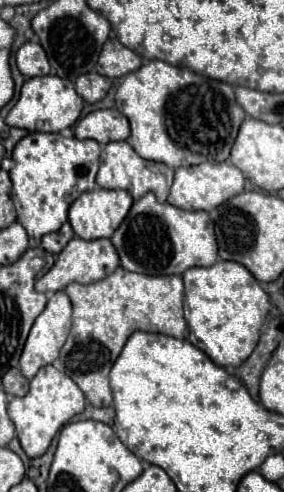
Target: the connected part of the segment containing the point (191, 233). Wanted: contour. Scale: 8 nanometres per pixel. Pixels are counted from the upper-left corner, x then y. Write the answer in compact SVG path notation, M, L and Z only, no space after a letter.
M153 193L133 203L111 241L119 251L123 269L145 275L183 275L189 267L209 267L218 260L217 239L209 213L159 203Z

